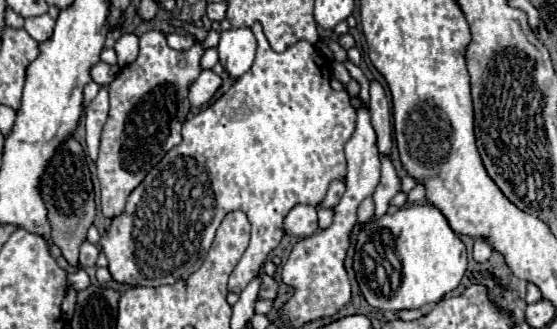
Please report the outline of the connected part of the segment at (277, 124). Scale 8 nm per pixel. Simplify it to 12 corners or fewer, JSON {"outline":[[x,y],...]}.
{"outline":[[308,41],[184,123],[100,239],[114,281],[252,225],[240,293],[298,203],[344,181],[356,109]]}

